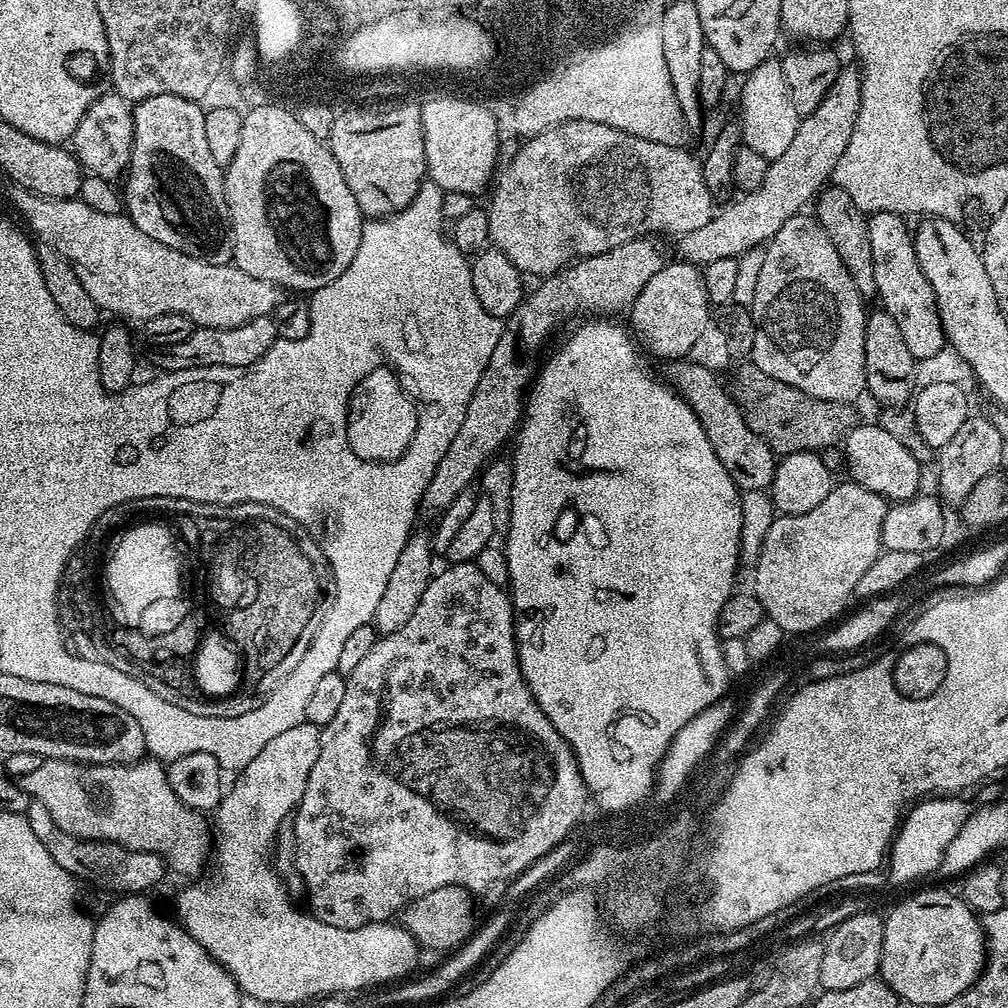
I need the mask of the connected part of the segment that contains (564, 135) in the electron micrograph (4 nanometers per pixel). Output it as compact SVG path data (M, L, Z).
M566 121L552 128L546 128L544 132L529 137L523 141L524 144L516 152L516 157L508 164L508 169L499 173L492 192L492 205L487 205L486 211L490 230L488 238L491 247L498 249L525 277L537 276L543 278L552 276L560 269L568 267L577 258L585 256L597 256L603 252L614 250L614 246L622 246L622 242L630 242L639 236L655 236L665 234L664 232L676 232L683 234L690 230L699 230L710 222L710 218L716 215L718 204L713 200L709 190L706 188L706 181L703 177L703 166L699 159L692 157L684 146L663 145L661 142L647 141L646 138L635 137L634 134L624 133L614 126L604 125L602 122L594 121Z

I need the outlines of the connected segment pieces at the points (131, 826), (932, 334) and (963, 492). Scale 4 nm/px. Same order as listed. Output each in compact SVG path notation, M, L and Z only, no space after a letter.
M141 758L134 764L80 764L76 760L41 759L34 774L22 777L23 791L31 799L42 802L54 822L74 838L100 840L103 844L117 844L126 850L158 854L169 869L180 876L196 878L205 871L210 860L210 824L205 813L186 806L170 790L165 765L155 758Z
M897 212L871 213L868 216L870 250L874 254L874 282L879 303L884 303L881 304L883 311L898 322L898 331L902 333L902 342L906 342L906 350L910 350L916 361L924 362L946 348L946 341L934 290L926 274L922 274L916 241L908 223Z
M969 415L968 420L962 422L962 427L955 432L954 438L950 438L946 446L938 449L938 460L940 456L939 499L945 505L960 506L982 478L995 473L1001 467L999 464L1004 456L1004 448L1006 448L1006 442L989 417L987 420L984 416Z

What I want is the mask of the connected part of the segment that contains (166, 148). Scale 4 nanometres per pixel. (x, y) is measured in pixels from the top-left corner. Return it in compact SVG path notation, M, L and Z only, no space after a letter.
M158 94L139 101L133 107L134 142L126 179L122 184L122 199L126 214L150 238L158 238L166 246L190 254L211 264L226 264L230 260L232 222L228 209L228 195L224 193L225 169L214 162L206 142L205 109L195 100L174 94Z

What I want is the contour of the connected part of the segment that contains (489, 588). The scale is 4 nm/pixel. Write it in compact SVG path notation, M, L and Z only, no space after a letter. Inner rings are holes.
M476 562L467 564L449 563L447 567L448 569L445 572L437 571L433 575L432 580L426 586L426 594L422 594L422 602L418 602L418 607L414 610L414 614L410 614L406 626L402 626L402 630L394 630L381 635L370 650L370 654L366 654L366 658L362 658L362 662L358 662L358 666L354 666L354 670L346 678L346 694L342 698L338 714L334 714L334 718L330 718L330 722L320 728L318 762L314 762L314 770L310 770L310 778L306 782L306 790L302 794L300 803L296 806L291 826L292 833L296 839L294 863L304 879L306 904L309 904L307 907L310 909L311 915L315 916L317 920L326 922L326 926L338 926L346 930L354 930L367 924L391 921L399 913L400 909L407 906L411 900L422 898L422 894L430 894L430 890L438 890L438 886L462 886L468 892L479 894L479 892L486 891L487 888L494 887L500 879L504 879L504 882L511 881L527 871L536 860L542 859L546 853L552 849L559 849L561 844L569 838L572 832L570 831L571 828L579 822L580 815L584 812L584 803L589 803L590 793L584 787L584 779L580 773L580 767L576 765L576 756L572 753L571 746L565 742L562 734L558 734L558 730L550 722L550 718L546 718L542 714L542 710L536 705L536 700L520 672L520 659L516 653L516 617L512 611L509 593L503 587L490 582L490 579L482 574L482 570Z

